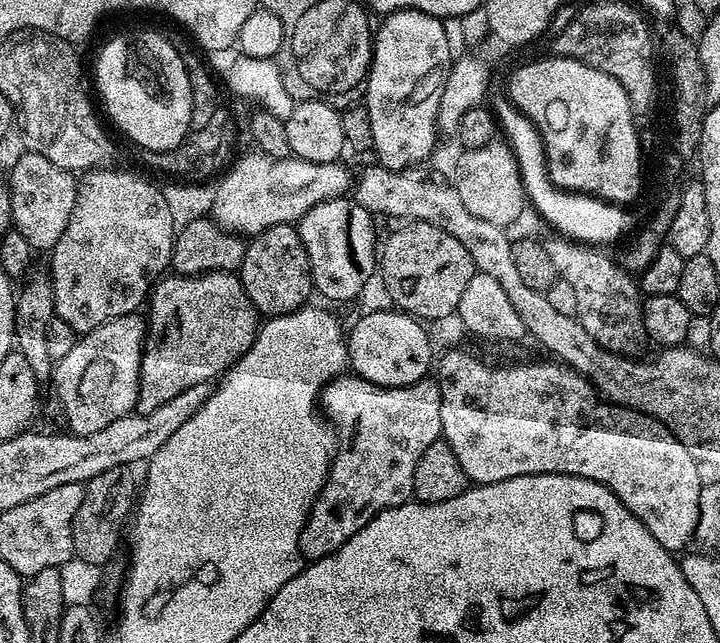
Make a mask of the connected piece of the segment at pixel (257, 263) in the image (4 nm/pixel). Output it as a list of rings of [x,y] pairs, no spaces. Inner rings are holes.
[[[291,223],[270,226],[253,235],[247,241],[238,275],[257,313],[265,317],[281,316],[287,312],[293,312],[295,308],[305,307],[309,303],[308,295],[313,295],[314,292],[306,246],[302,246],[299,231]]]

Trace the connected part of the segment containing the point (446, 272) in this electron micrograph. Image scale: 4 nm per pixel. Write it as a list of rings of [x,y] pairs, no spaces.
[[[425,220],[404,222],[396,227],[400,228],[394,229],[385,240],[383,237],[382,249],[378,254],[378,276],[384,279],[385,290],[388,291],[389,298],[396,303],[393,305],[399,311],[424,322],[453,315],[462,298],[462,290],[466,290],[470,278],[477,273],[466,246],[462,246],[462,242],[454,238],[454,234],[446,234],[446,230]]]

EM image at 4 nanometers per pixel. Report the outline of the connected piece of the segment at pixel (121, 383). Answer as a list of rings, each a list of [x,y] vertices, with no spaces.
[[[139,313],[122,315],[83,333],[70,353],[58,360],[52,369],[51,383],[56,398],[64,410],[64,416],[73,433],[78,436],[94,434],[102,426],[110,426],[118,418],[129,415],[136,406],[138,390],[138,369],[147,336],[147,323]]]

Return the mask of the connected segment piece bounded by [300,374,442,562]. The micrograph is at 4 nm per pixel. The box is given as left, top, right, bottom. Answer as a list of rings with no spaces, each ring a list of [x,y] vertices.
[[[341,374],[321,388],[318,404],[325,415],[340,416],[340,424],[338,423],[338,447],[328,466],[324,487],[316,497],[300,532],[300,554],[308,562],[321,560],[322,557],[337,552],[379,512],[409,503],[413,499],[414,466],[418,466],[418,458],[422,458],[426,446],[442,436],[442,394],[439,383],[432,378],[419,380],[404,388],[380,388],[355,374]]]

